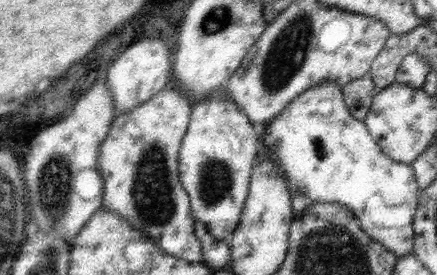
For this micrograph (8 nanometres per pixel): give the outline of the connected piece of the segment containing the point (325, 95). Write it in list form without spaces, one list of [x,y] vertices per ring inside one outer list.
[[[325,81],[290,100],[280,115],[266,126],[264,146],[272,150],[270,156],[289,181],[291,193],[299,191],[312,202],[338,202],[346,206],[360,221],[361,230],[375,242],[386,246],[397,257],[413,254],[412,222],[418,207],[419,186],[412,166],[389,158],[381,150],[379,143],[369,134],[365,123],[355,119],[345,106],[342,86]]]

